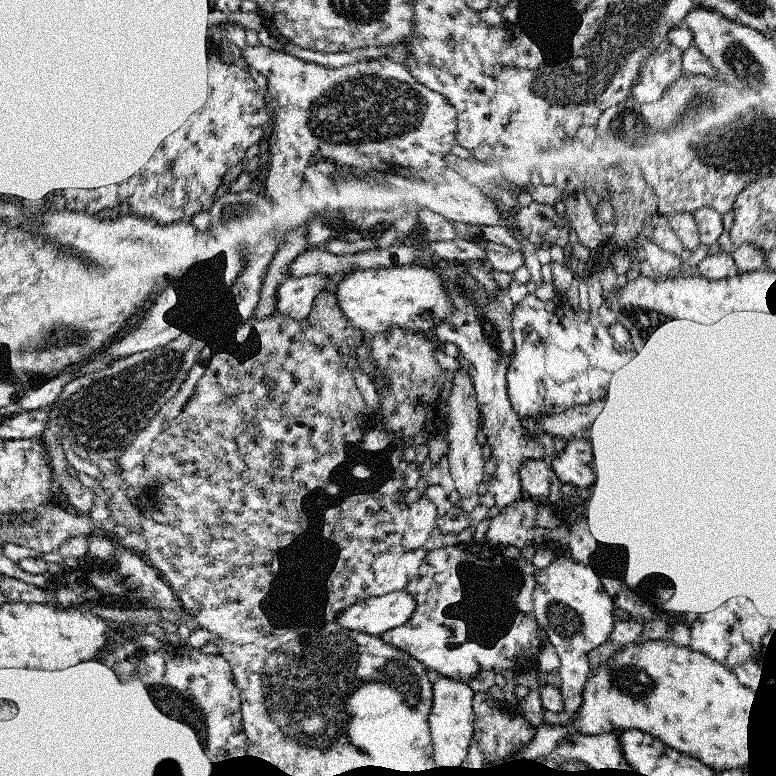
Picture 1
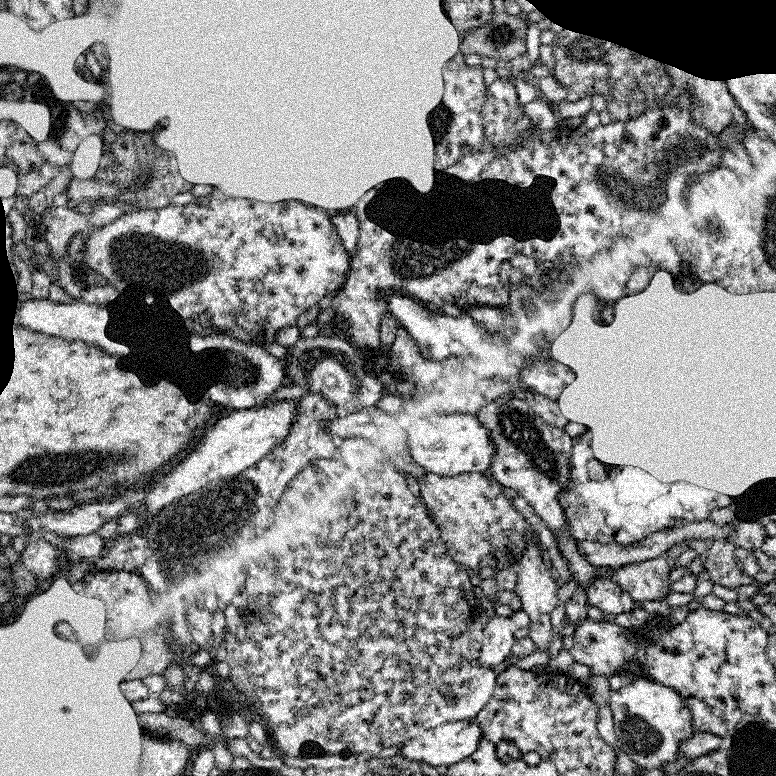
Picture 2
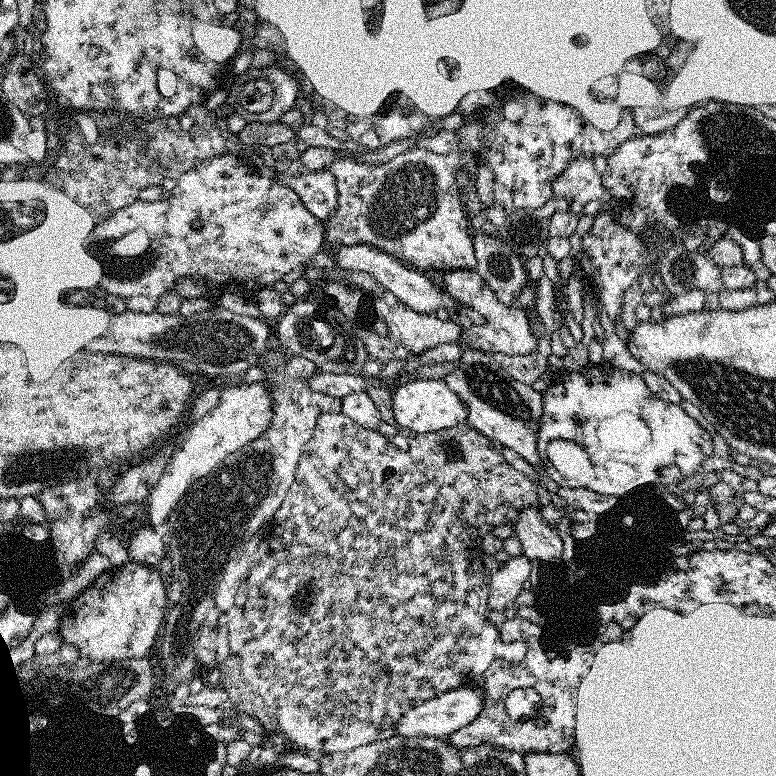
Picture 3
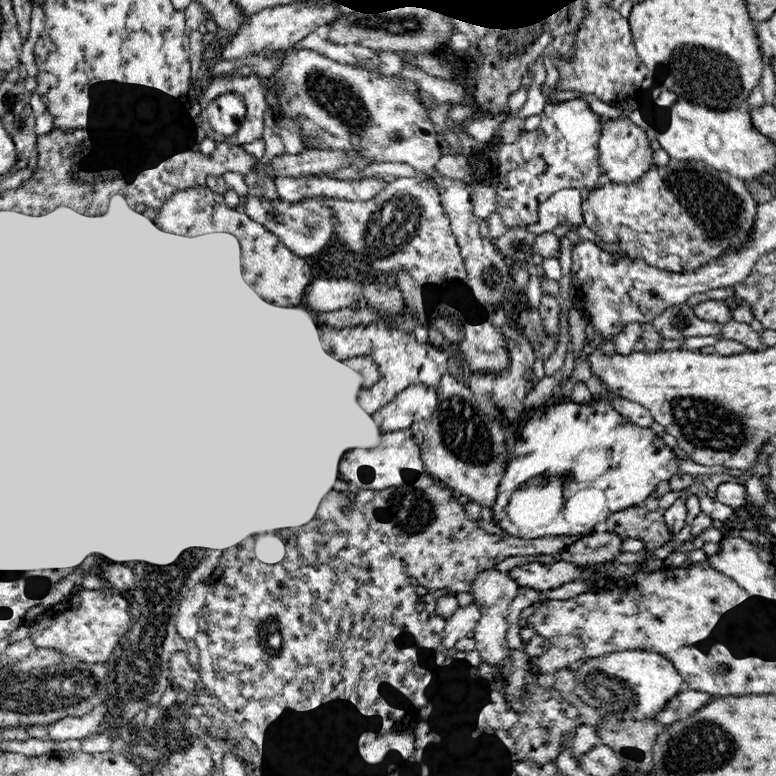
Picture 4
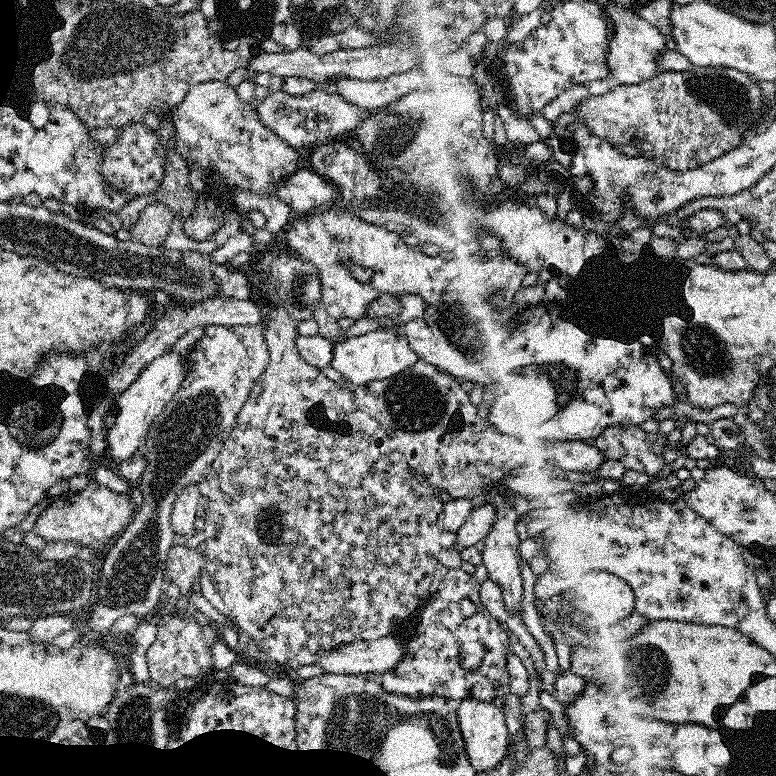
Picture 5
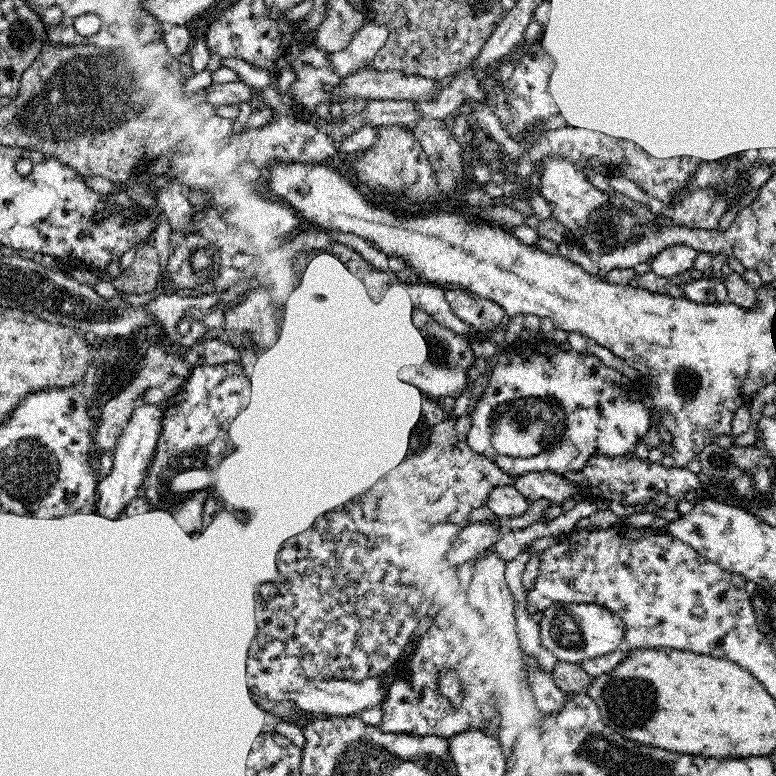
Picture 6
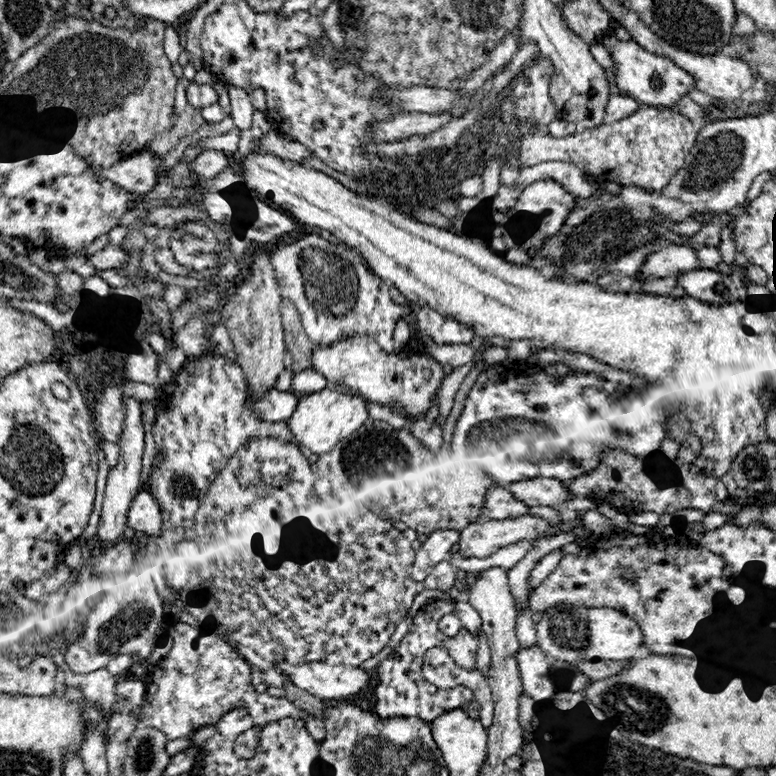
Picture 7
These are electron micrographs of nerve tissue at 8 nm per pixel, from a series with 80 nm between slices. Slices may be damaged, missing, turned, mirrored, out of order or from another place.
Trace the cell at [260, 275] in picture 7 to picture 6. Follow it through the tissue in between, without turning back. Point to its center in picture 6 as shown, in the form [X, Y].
[311, 574]

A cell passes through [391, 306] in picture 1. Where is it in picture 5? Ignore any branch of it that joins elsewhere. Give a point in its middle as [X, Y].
[370, 358]

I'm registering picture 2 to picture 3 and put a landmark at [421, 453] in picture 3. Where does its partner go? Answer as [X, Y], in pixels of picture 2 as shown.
[425, 493]

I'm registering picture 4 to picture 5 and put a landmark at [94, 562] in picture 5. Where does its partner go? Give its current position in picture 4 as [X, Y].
[97, 668]

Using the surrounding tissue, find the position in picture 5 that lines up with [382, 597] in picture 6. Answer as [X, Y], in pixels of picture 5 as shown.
[386, 557]

